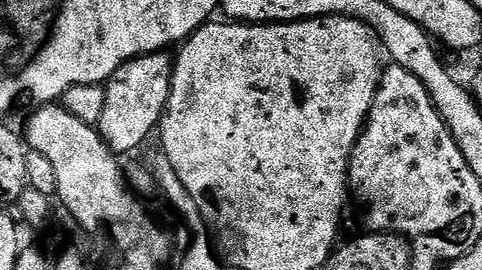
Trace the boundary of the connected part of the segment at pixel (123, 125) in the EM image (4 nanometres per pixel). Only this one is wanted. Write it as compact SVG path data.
M165 51L145 53L120 65L104 82L107 103L103 103L103 115L99 115L95 128L113 154L122 155L139 148L160 126L173 82L174 58L169 55Z

